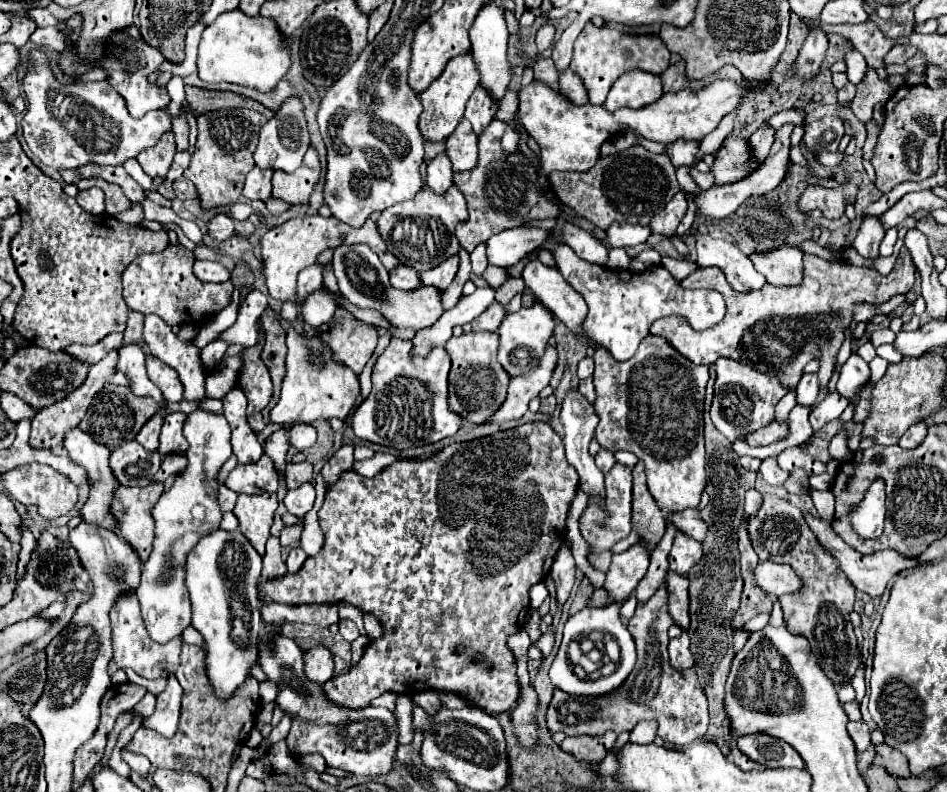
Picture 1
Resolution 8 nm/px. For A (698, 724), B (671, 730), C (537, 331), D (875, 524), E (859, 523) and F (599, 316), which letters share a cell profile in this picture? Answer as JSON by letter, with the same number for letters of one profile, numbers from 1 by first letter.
{"A":1,"B":1,"C":2,"D":3,"E":3,"F":4}

